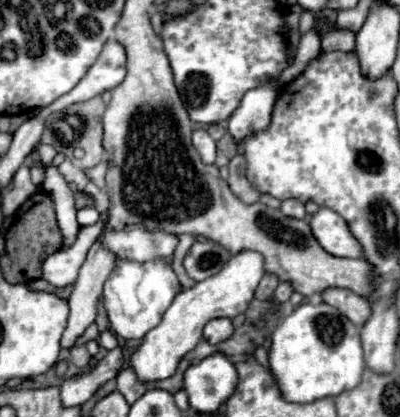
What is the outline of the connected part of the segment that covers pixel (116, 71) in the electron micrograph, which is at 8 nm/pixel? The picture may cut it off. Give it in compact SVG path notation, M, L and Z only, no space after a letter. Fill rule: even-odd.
M107 42L107 46L103 46L103 52L99 54L97 62L85 74L85 78L69 94L65 94L63 98L57 98L51 106L43 108L41 114L49 116L51 112L65 110L69 104L89 100L97 94L103 94L105 90L113 90L123 78L125 78L123 46L119 46L119 42Z

